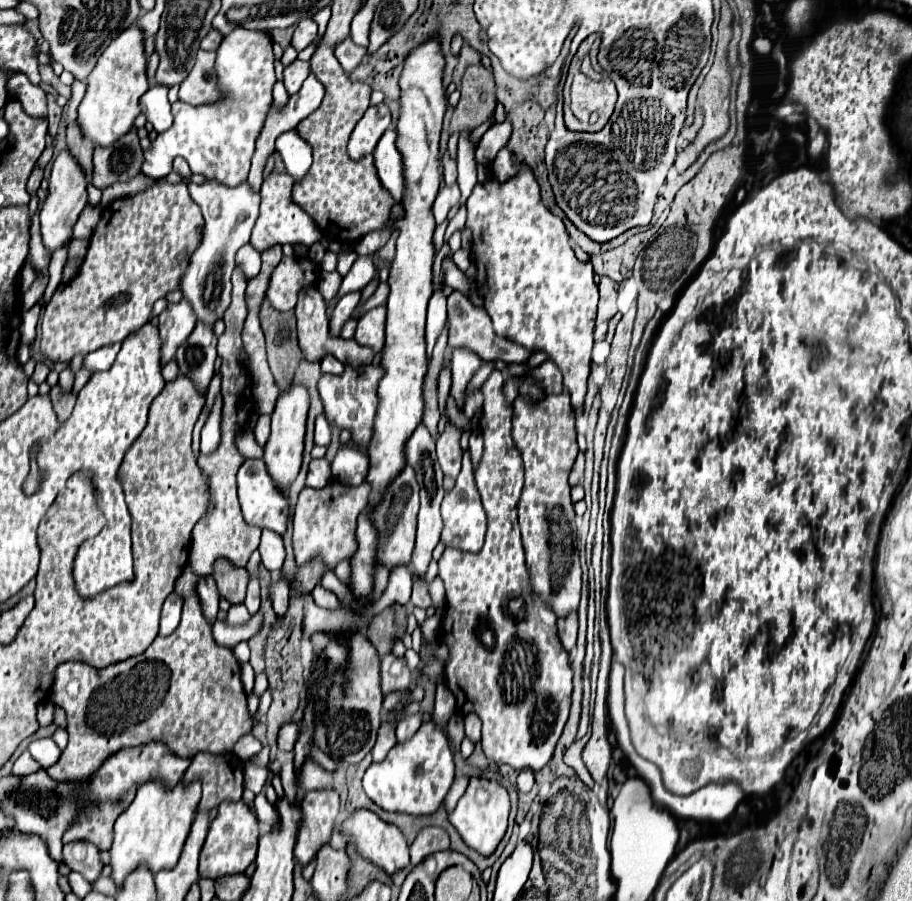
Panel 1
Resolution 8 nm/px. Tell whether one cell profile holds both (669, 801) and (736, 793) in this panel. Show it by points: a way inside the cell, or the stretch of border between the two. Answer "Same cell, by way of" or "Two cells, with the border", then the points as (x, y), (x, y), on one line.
Same cell, by way of (676, 806), (700, 809)

